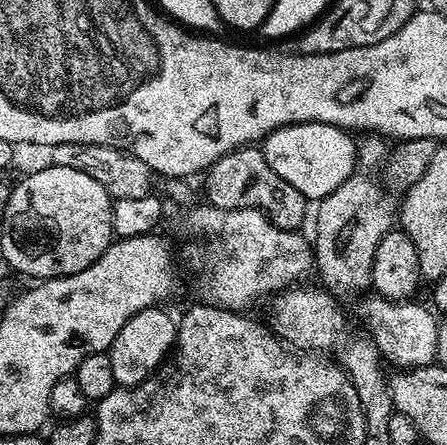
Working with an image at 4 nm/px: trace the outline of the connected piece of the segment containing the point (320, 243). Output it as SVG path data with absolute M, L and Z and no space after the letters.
M354 173L316 204L317 232L311 235L315 275L317 271L320 286L331 295L353 295L372 284L375 249L398 222L398 200L378 180L377 183L369 175Z

